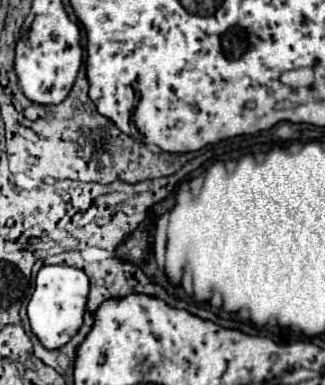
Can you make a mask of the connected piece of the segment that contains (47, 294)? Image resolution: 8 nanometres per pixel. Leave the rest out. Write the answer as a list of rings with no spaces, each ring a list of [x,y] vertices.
[[[44,265],[36,277],[36,289],[28,303],[28,317],[32,325],[32,333],[44,345],[44,349],[60,349],[64,347],[82,327],[84,309],[90,291],[90,281],[82,269],[68,265]]]

